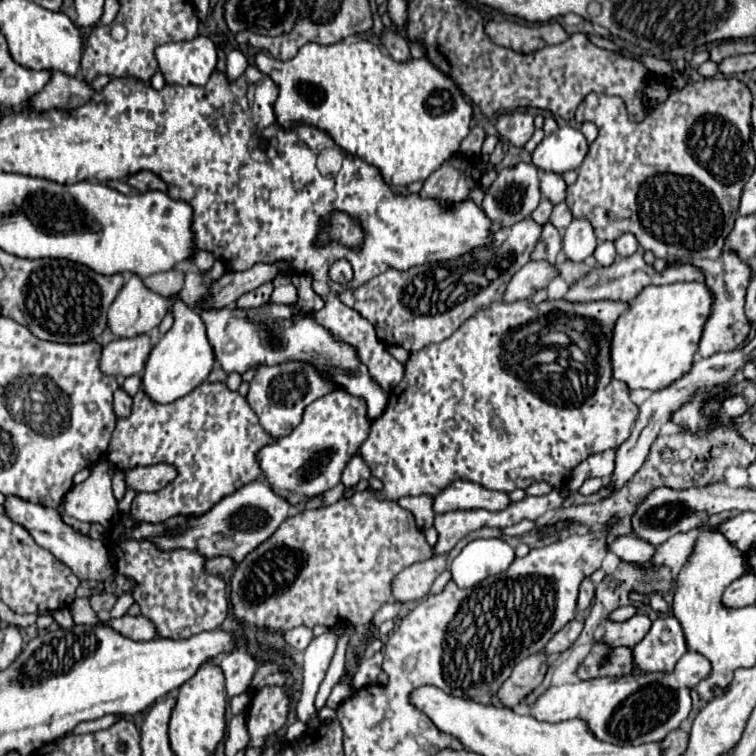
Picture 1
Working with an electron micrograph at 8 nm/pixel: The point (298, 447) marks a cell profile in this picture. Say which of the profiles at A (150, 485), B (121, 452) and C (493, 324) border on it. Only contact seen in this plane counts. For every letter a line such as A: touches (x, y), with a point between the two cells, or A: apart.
A: apart
B: touches (258, 458)
C: touches (366, 436)

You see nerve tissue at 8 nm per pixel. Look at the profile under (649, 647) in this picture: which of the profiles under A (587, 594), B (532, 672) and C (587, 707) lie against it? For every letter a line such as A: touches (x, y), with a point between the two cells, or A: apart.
A: apart
B: apart
C: touches (662, 671)

